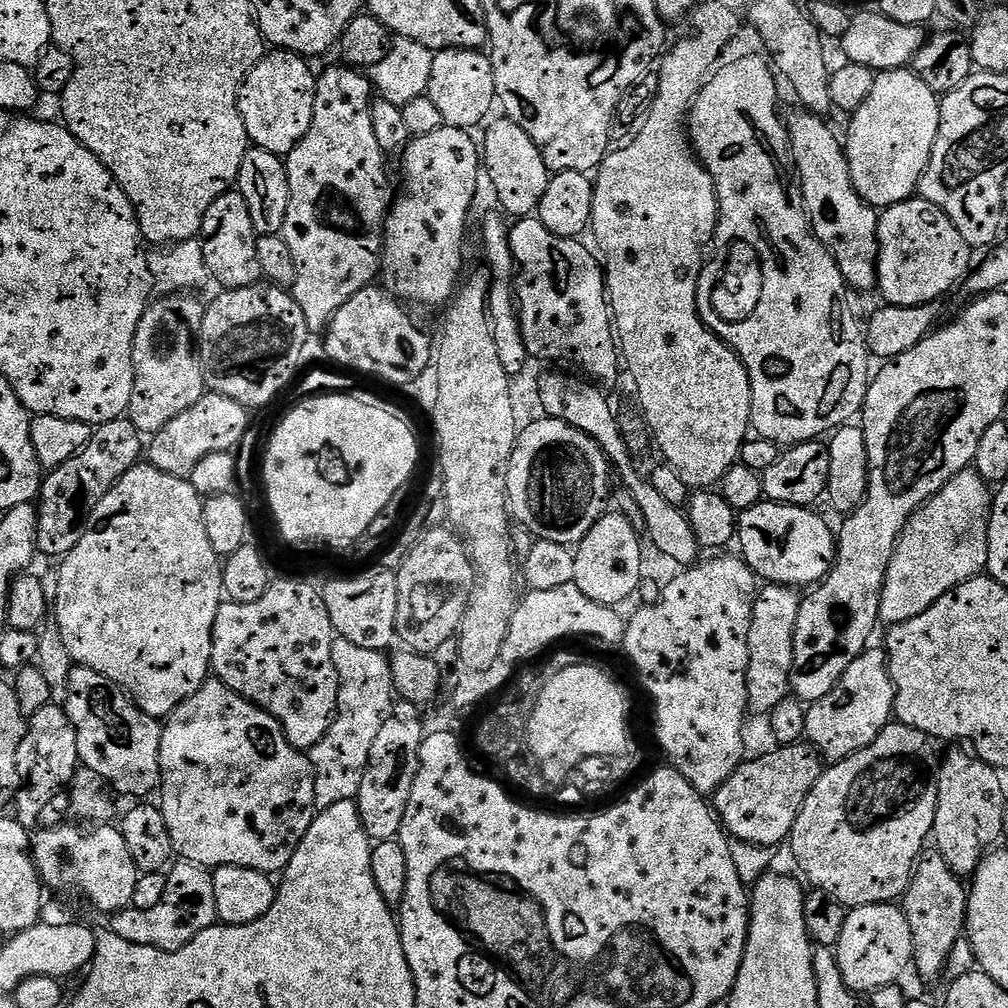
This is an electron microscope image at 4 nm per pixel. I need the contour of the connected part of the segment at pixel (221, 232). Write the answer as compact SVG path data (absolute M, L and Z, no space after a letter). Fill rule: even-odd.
M229 190L206 210L206 218L200 227L200 236L204 249L205 264L213 281L224 284L225 289L250 288L261 283L258 266L258 246L254 218L250 218L250 206L246 206L246 198L242 198L239 190Z

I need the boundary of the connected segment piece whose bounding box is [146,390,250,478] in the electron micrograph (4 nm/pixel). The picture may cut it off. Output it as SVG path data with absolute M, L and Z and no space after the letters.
M211 390L205 391L204 396L198 398L194 406L190 406L190 410L178 414L178 418L174 418L174 422L167 424L162 431L151 433L150 443L146 448L147 463L162 470L162 474L174 474L187 478L194 470L194 466L198 466L198 462L202 462L202 458L207 458L209 454L239 449L239 444L243 442L244 435L248 432L248 416L250 416L249 409L234 402L234 398L228 398Z

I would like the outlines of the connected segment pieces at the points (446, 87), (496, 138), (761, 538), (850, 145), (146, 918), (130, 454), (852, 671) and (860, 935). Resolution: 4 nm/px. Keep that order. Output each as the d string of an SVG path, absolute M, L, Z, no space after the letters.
M474 48L439 49L434 55L428 97L434 106L438 106L447 127L472 130L475 124L483 125L489 119L488 111L492 104L494 108L497 103L491 59L483 51Z
M493 119L483 129L482 168L486 173L487 183L489 180L496 191L497 202L505 208L503 211L512 218L528 218L540 211L542 194L546 194L550 173L546 162L542 162L542 154L538 146L534 146L530 134L526 134L526 130L522 130L522 126L512 120L499 119Z
M763 500L754 507L739 513L737 517L737 539L741 544L741 557L747 562L757 577L765 583L786 585L788 587L810 588L819 585L828 576L836 560L835 531L814 510L801 505L780 504L776 501Z
M911 67L895 68L877 75L874 90L870 90L866 102L851 113L849 120L852 121L848 124L846 151L854 190L877 210L913 199L938 138L938 93L930 90Z
M181 860L175 861L167 873L166 893L163 895L162 902L154 906L154 910L140 911L130 906L115 913L111 920L110 930L118 934L120 938L135 945L154 946L155 949L160 949L163 952L177 952L184 949L202 930L212 928L219 921L212 872L201 867L200 864Z
M127 418L112 420L99 425L93 431L90 442L74 458L62 462L62 466L51 469L43 477L38 497L36 517L36 546L41 553L55 558L67 556L82 538L90 514L106 498L110 489L128 473L133 466L141 463L146 440L136 429L134 422Z
M869 646L842 674L842 678L826 694L826 698L811 701L807 709L804 735L807 743L825 761L850 758L858 750L870 746L888 724L896 711L896 687L888 669L888 654L883 647Z
M895 903L871 904L851 909L846 918L846 926L842 926L842 938L834 949L836 961L842 970L842 978L849 990L857 994L871 994L887 984L895 984L901 979L904 967L912 964L912 935L910 922L906 922L903 907Z

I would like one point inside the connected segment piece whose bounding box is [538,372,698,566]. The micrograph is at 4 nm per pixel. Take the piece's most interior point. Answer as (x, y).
(566, 398)

